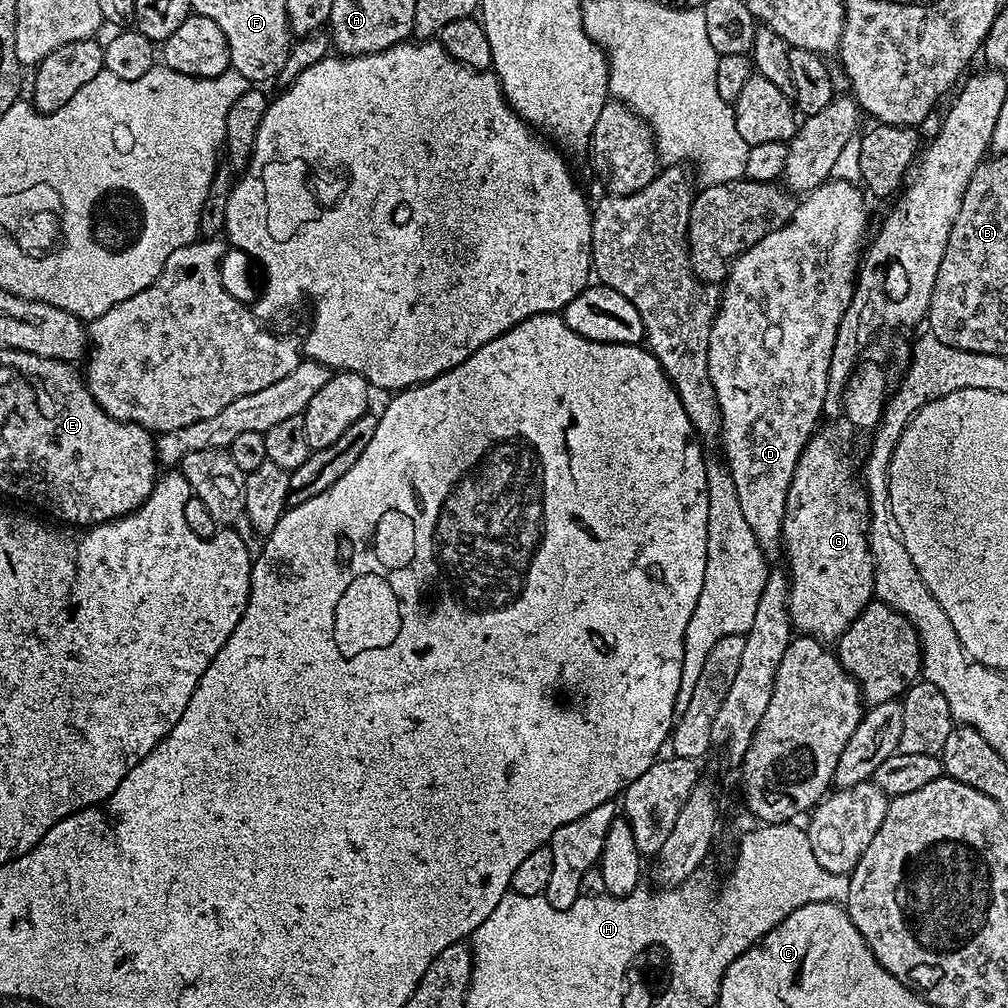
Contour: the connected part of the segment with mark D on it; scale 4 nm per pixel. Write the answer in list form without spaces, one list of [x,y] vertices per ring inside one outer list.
[[[829,178],[819,184],[813,192],[807,193],[797,203],[794,214],[786,226],[776,228],[762,242],[754,242],[750,250],[741,252],[732,262],[728,275],[722,284],[720,309],[716,315],[717,325],[724,324],[724,388],[722,384],[722,403],[720,405],[719,443],[724,443],[726,467],[734,478],[734,490],[738,490],[738,503],[742,506],[742,515],[746,518],[750,530],[754,530],[756,539],[760,541],[760,549],[765,556],[775,557],[782,548],[781,536],[784,531],[784,511],[786,510],[786,494],[794,474],[794,466],[798,462],[800,452],[805,443],[812,439],[817,431],[816,423],[820,416],[825,415],[824,399],[828,393],[828,375],[830,374],[830,358],[834,354],[834,338],[838,334],[838,326],[842,322],[842,314],[852,301],[852,289],[856,287],[856,274],[862,259],[862,241],[864,231],[868,228],[868,208],[864,205],[865,193],[855,188],[852,180]]]

